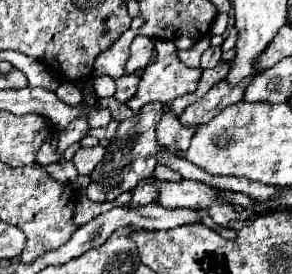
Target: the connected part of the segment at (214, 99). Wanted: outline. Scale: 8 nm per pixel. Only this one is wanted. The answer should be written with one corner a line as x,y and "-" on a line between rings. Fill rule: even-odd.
251,79
239,83
237,87
229,87
227,81
219,81
217,85
211,87
211,91
209,91
205,97
201,97
197,103
189,105
189,107
181,113
179,121
181,121
185,127
193,127
193,129
197,129
199,125
209,123
209,121
211,121
217,113
221,113
225,107
239,103
239,101
243,99
245,87
247,87
249,83
251,83

